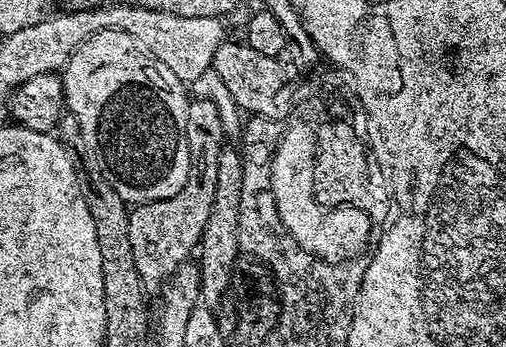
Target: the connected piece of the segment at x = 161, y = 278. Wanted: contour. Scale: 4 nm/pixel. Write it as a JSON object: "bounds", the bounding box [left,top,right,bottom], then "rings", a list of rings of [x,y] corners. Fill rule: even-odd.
{"bounds":[129,98,227,291],"rings":[[[193,98],[187,108],[187,148],[189,149],[189,175],[187,184],[175,192],[175,196],[158,202],[134,205],[129,212],[129,239],[131,256],[135,256],[135,268],[146,291],[160,291],[179,268],[190,261],[189,254],[198,249],[203,228],[207,228],[207,216],[211,216],[211,204],[215,202],[215,184],[221,151],[226,149],[227,137],[223,130],[219,109],[211,99]]]}

